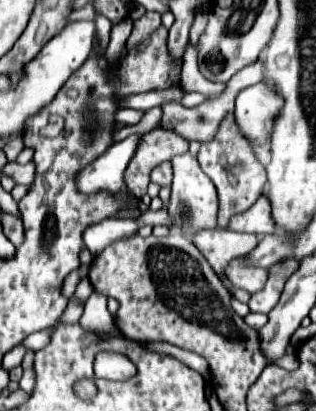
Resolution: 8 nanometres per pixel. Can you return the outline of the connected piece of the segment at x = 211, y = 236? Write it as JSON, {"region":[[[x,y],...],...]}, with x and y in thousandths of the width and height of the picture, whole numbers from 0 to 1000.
{"region":[[[639,560],[611,579],[611,594],[655,628],[668,652],[712,672],[712,652],[731,633],[794,613],[813,599],[820,579],[807,569],[763,569],[715,560]]]}

